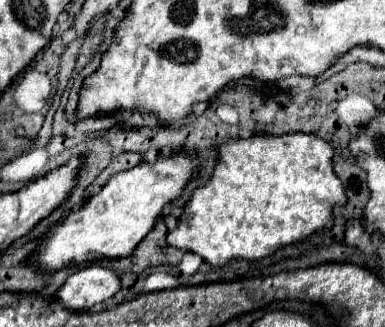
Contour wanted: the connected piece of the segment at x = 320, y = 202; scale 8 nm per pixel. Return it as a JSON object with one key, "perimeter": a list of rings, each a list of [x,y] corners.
{"perimeter":[[[293,131],[293,133],[283,133],[283,135],[251,135],[249,139],[229,139],[229,141],[219,141],[217,143],[217,163],[213,167],[213,175],[209,177],[209,181],[199,187],[199,189],[193,189],[187,205],[183,207],[183,213],[179,217],[179,223],[177,227],[167,235],[167,243],[173,245],[173,247],[179,247],[183,251],[193,251],[197,255],[201,255],[209,265],[225,265],[229,259],[263,259],[267,255],[271,255],[273,251],[277,251],[281,245],[289,245],[289,243],[295,243],[295,241],[301,241],[305,237],[309,237],[311,233],[317,233],[325,227],[331,227],[333,225],[333,217],[331,217],[331,207],[335,203],[345,203],[347,197],[345,197],[345,191],[343,191],[343,185],[341,185],[341,179],[333,173],[331,169],[331,157],[333,157],[333,149],[331,145],[313,135],[313,133],[301,133],[301,131]]]}

